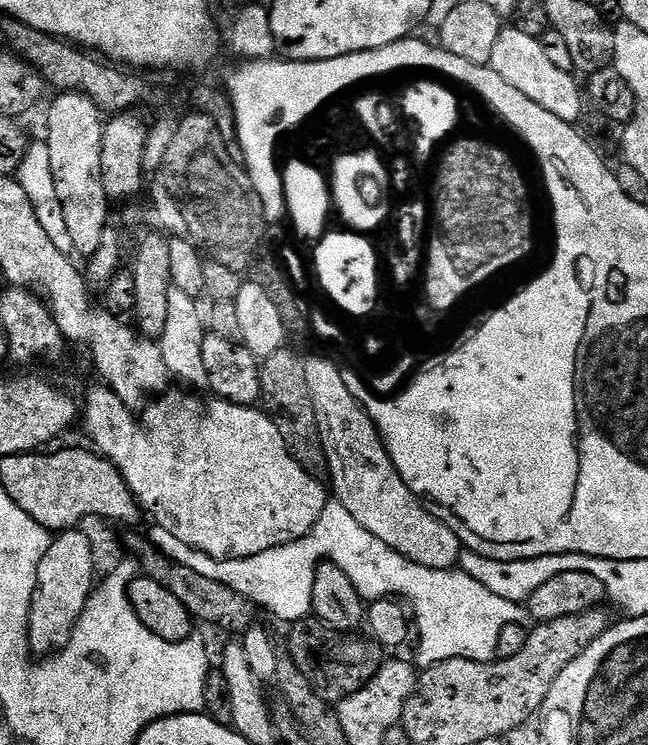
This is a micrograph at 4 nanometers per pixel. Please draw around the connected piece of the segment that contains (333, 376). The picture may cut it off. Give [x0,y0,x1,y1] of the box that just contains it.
[304,360,462,570]

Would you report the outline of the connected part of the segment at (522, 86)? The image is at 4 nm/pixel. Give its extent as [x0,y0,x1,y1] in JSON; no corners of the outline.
[490,26,586,122]

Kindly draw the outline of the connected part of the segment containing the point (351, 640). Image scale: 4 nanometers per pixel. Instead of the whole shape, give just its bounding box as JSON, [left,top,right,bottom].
[287,618,386,702]

